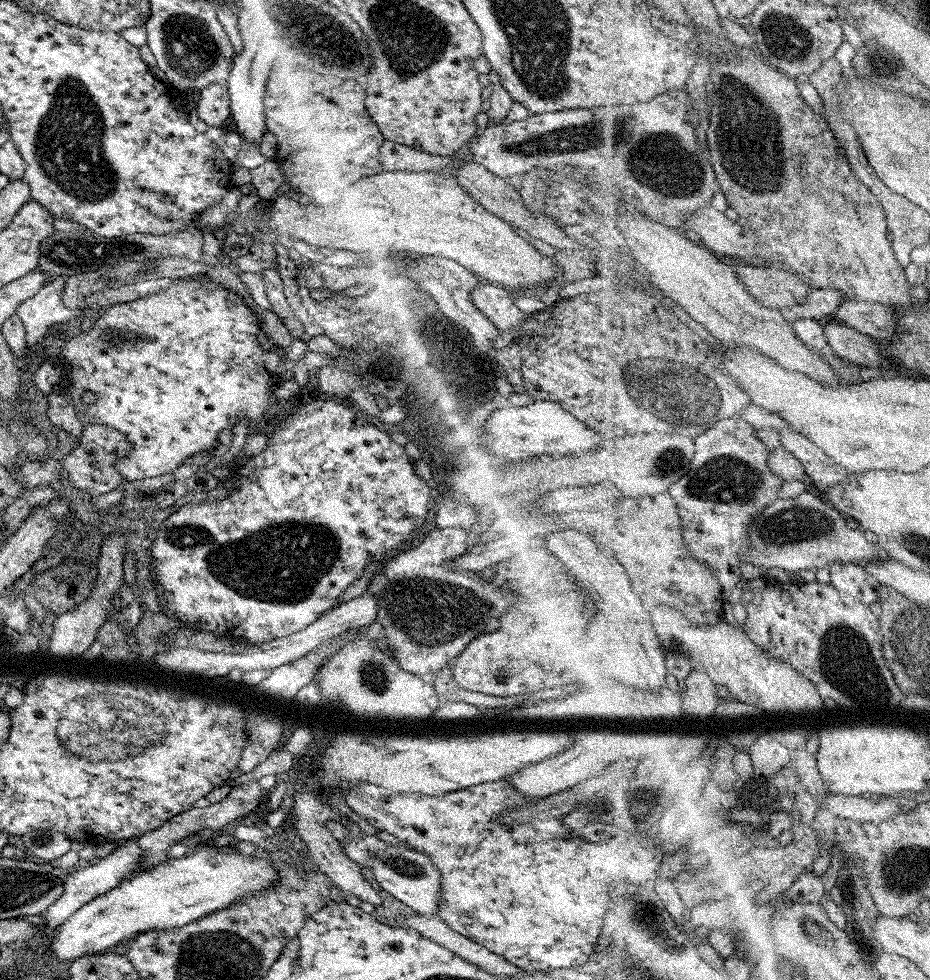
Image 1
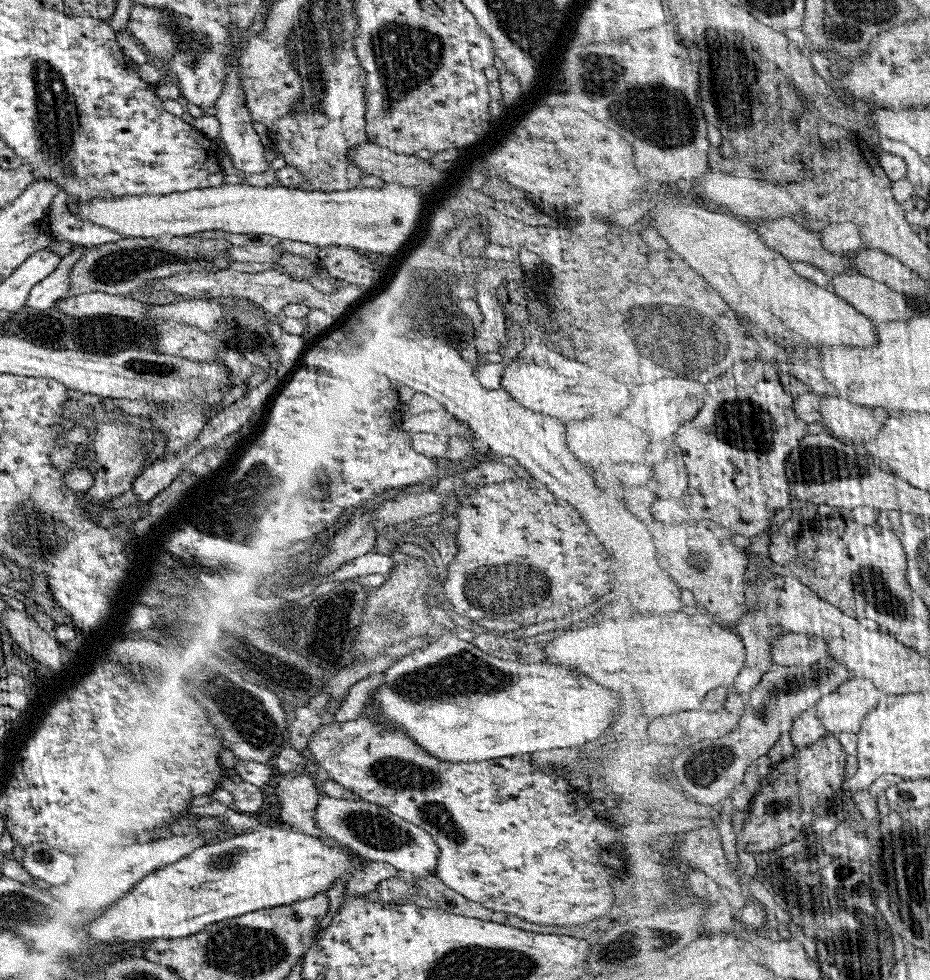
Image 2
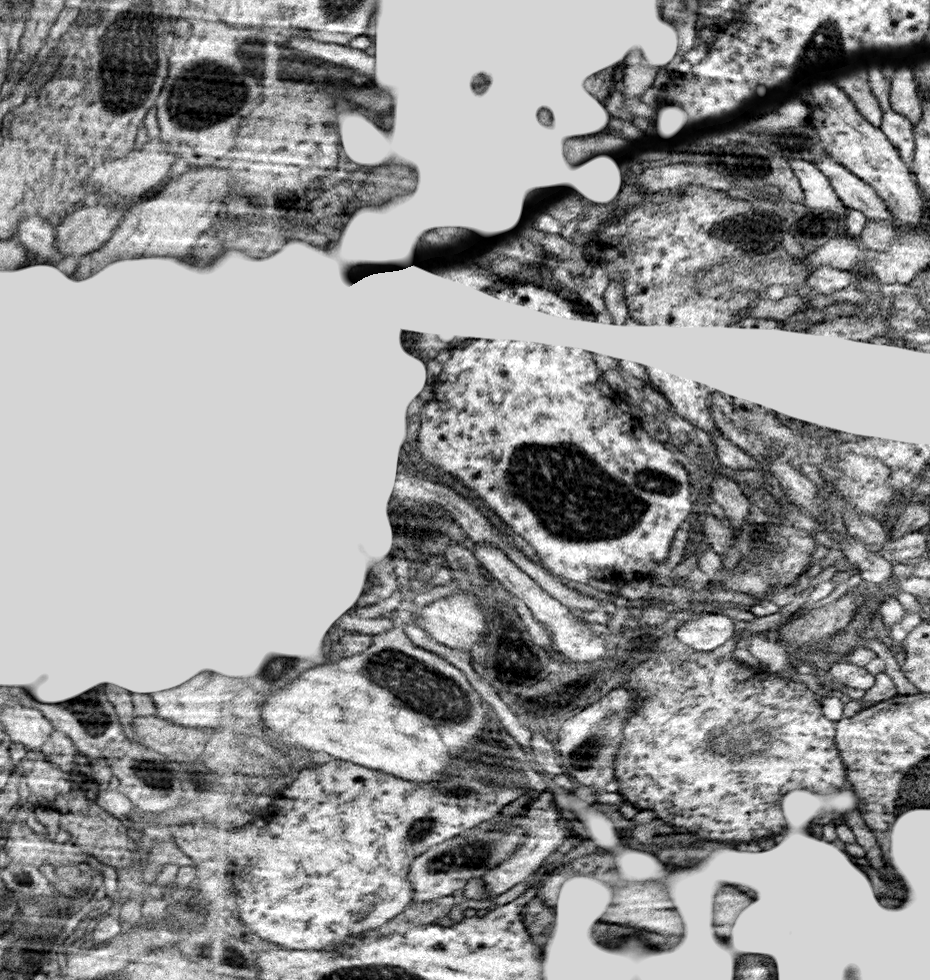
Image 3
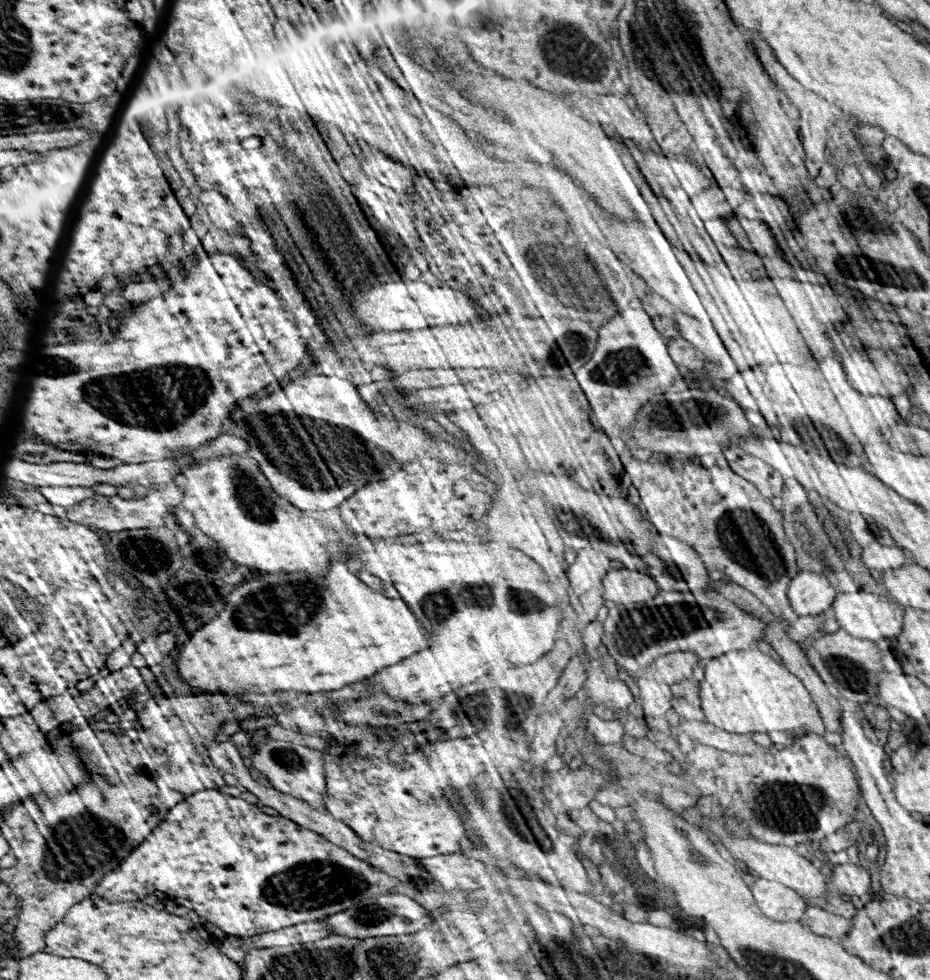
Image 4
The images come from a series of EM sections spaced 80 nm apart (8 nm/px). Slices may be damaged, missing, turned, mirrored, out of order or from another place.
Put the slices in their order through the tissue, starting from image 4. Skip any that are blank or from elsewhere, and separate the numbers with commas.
4, 1, 3, 2

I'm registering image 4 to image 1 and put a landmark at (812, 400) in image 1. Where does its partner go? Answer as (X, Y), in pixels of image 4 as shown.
(722, 296)

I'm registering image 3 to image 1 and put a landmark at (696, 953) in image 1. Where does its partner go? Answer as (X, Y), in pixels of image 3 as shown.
(141, 923)

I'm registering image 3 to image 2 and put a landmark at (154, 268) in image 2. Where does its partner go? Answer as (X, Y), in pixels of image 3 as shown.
(705, 161)

